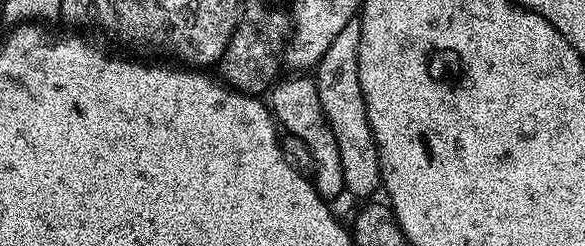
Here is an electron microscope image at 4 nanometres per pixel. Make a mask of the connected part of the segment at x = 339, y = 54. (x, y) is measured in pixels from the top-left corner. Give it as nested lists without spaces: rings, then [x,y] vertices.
[[[354,17],[343,25],[343,29],[331,41],[331,49],[323,53],[315,68],[319,89],[319,101],[329,122],[331,133],[335,133],[335,145],[339,145],[339,161],[343,161],[343,181],[348,194],[358,195],[361,201],[368,200],[376,191],[382,190],[381,166],[377,142],[367,117],[365,94],[359,85],[359,41],[361,21]]]

